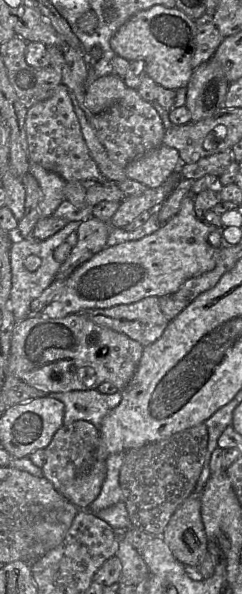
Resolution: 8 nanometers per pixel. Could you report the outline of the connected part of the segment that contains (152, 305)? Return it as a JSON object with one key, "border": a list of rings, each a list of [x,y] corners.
{"border":[[[158,297],[106,309],[84,309],[77,314],[98,326],[125,334],[143,347],[159,339],[169,324],[161,311]]]}

